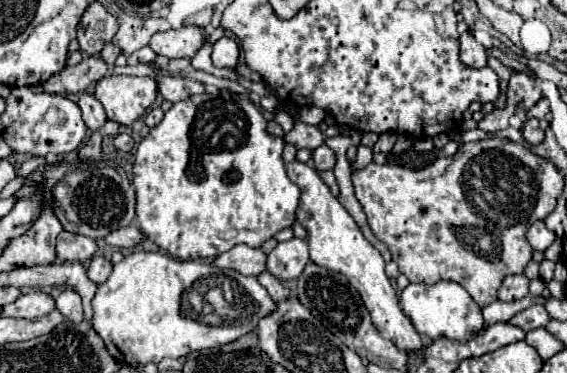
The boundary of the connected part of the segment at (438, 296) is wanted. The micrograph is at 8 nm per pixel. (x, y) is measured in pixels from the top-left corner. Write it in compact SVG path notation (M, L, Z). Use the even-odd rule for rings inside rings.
M440 281L436 285L410 283L400 293L400 309L412 319L416 331L426 335L432 341L440 337L448 337L448 339L464 343L464 341L470 341L474 335L482 333L486 327L482 309L476 305L470 293L456 281Z

